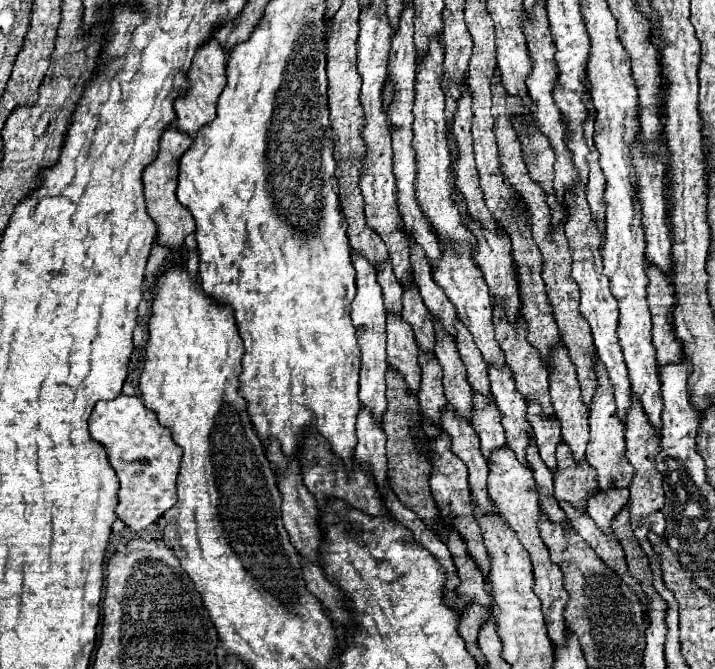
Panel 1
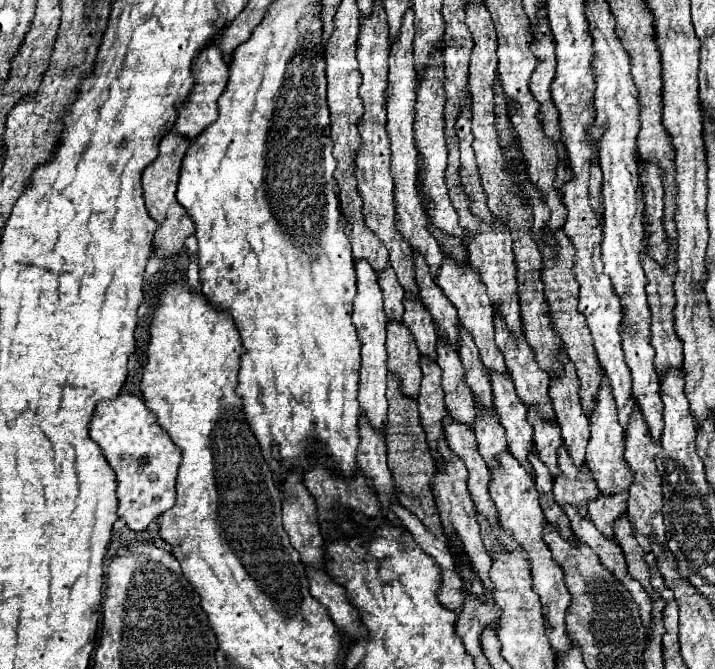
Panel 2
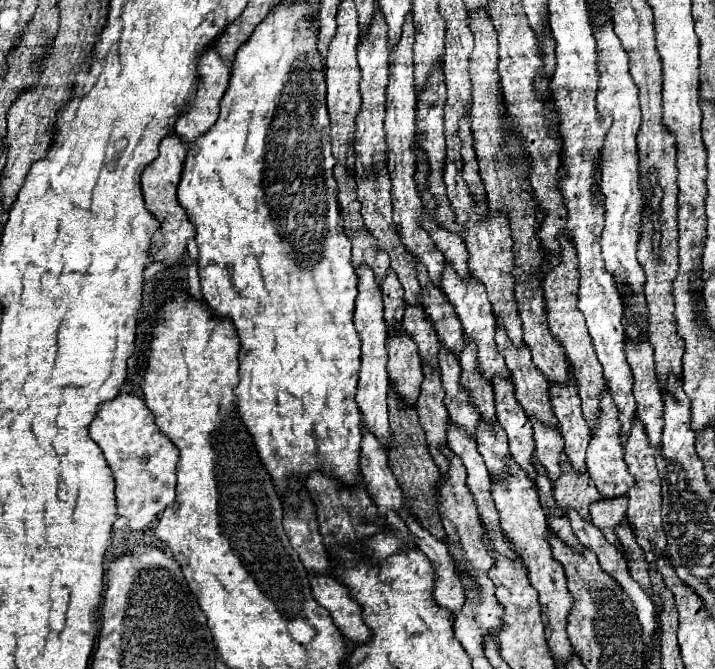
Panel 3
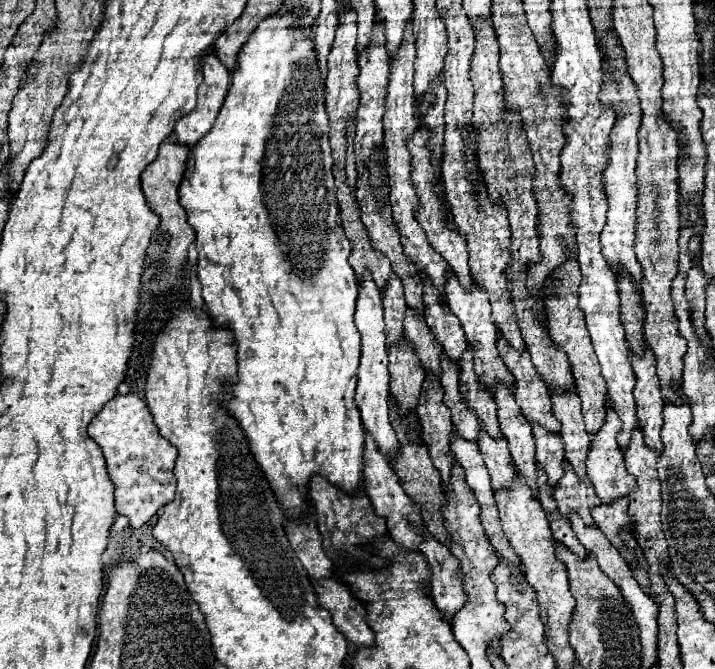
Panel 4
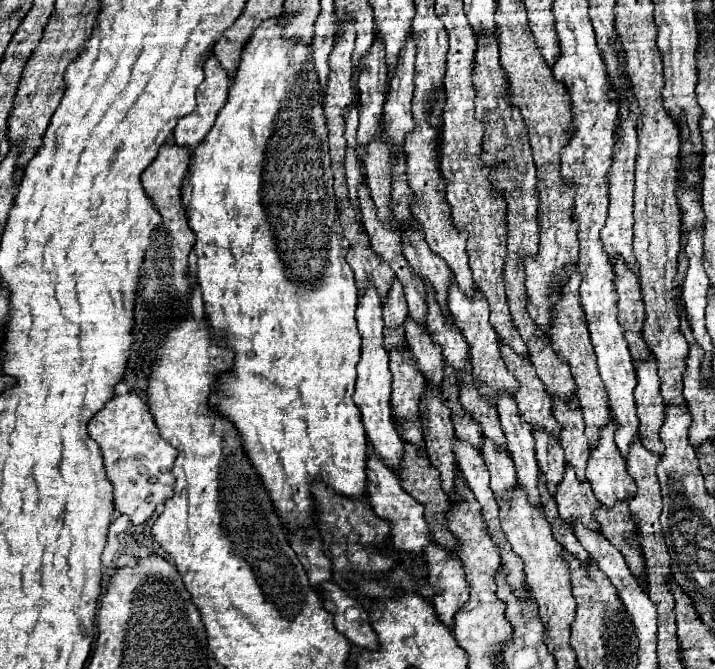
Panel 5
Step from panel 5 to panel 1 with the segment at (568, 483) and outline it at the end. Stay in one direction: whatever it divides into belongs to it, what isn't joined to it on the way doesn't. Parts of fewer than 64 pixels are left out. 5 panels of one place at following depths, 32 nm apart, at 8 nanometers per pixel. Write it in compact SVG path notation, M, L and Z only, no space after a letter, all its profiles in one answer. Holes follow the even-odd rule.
M564 442L558 446L556 456L558 472L554 474L554 496L558 502L568 502L584 514L586 500L598 492L596 476L592 468L588 468L586 460L580 464L572 460L572 452Z

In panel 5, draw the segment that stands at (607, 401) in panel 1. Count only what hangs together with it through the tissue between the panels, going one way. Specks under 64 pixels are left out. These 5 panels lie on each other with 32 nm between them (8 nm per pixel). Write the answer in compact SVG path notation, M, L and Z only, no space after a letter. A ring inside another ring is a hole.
M610 420L608 428L600 432L600 444L590 454L586 468L586 480L590 482L592 492L606 508L612 508L616 502L622 502L636 492L636 484L626 472L626 462L620 460L620 452L616 452L612 440L614 430Z

